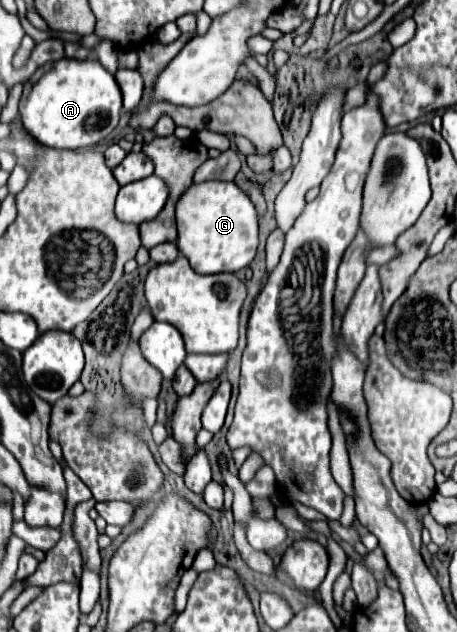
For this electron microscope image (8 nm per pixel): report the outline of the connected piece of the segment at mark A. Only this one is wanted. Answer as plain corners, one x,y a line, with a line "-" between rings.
70,60
46,64
32,74
20,100
20,118
30,136
50,148
78,150
104,140
118,124
122,92
114,76
96,60

